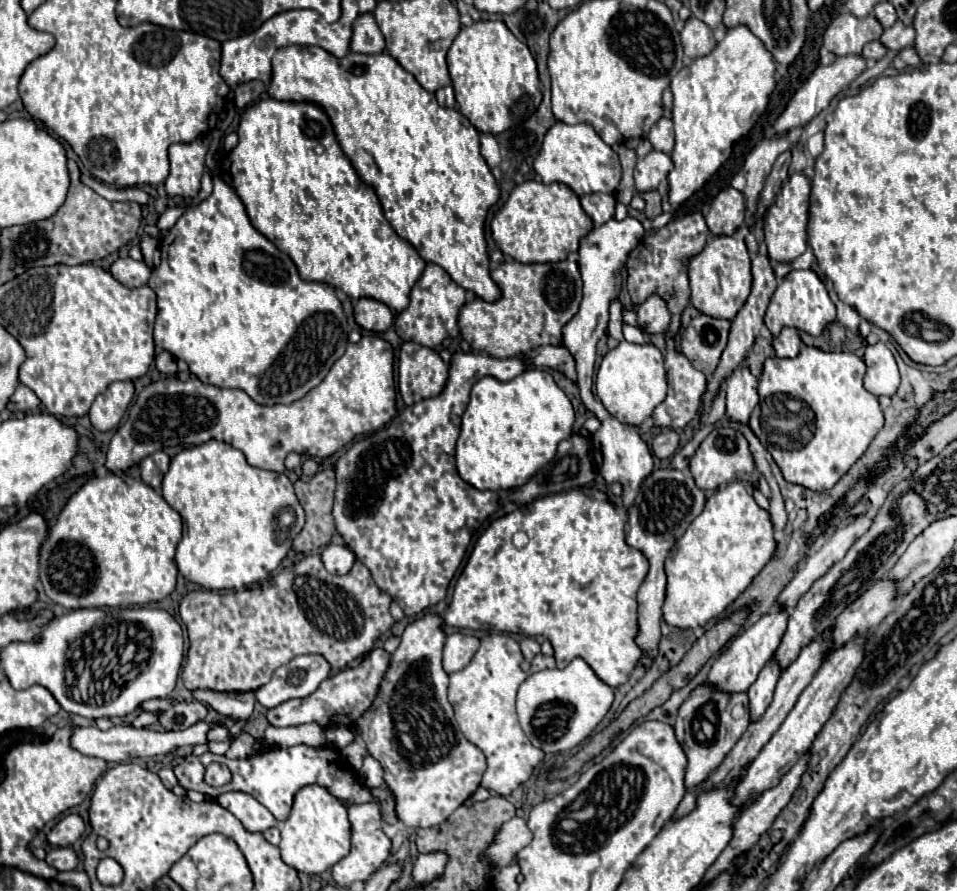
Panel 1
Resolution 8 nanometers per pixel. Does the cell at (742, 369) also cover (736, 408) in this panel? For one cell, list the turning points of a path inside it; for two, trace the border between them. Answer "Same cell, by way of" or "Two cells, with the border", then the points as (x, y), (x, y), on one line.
Same cell, by way of (739, 376)

